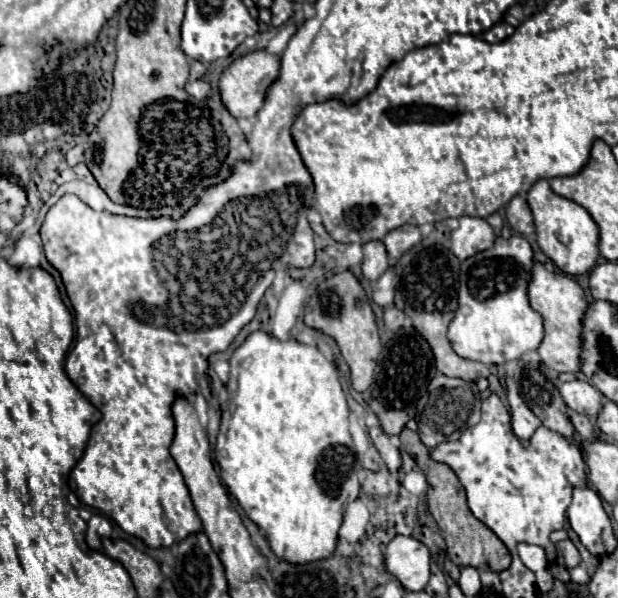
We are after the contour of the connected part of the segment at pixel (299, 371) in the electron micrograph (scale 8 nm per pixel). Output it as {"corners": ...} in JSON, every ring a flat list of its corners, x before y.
{"corners":[[253,331,251,335,247,335,247,339,233,351,229,365,231,365,229,381,225,385,227,387,227,407,223,409,221,429,219,429,217,443,215,443,215,459,221,467,223,483,227,485,229,493,239,501,239,505,245,509,249,519,255,521,259,525,259,529,265,531,265,537,267,537,267,541,277,557,281,557,289,563,309,563,309,561,319,561,319,559,331,557,333,549,337,545,337,531,343,523,345,507,347,507,347,503,355,501,359,497,359,491,361,491,361,485,359,485,361,465,359,465,355,449,353,449,353,439,351,439,349,421,347,421,349,407,347,407,347,399,345,399,345,393,341,389,341,383,339,383,335,365,331,361,327,361,325,355,317,347,303,345,295,339,279,341,265,331]]}

